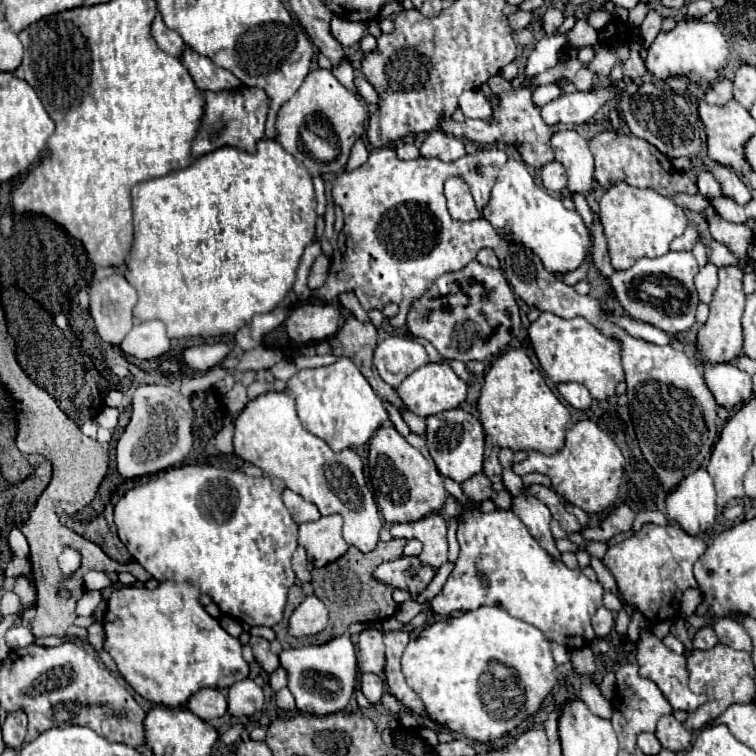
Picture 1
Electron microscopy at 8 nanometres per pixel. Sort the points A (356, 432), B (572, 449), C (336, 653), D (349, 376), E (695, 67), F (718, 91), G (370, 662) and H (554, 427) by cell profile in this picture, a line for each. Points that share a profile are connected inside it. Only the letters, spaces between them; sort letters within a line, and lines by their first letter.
A D
B
C
E
F
G
H

